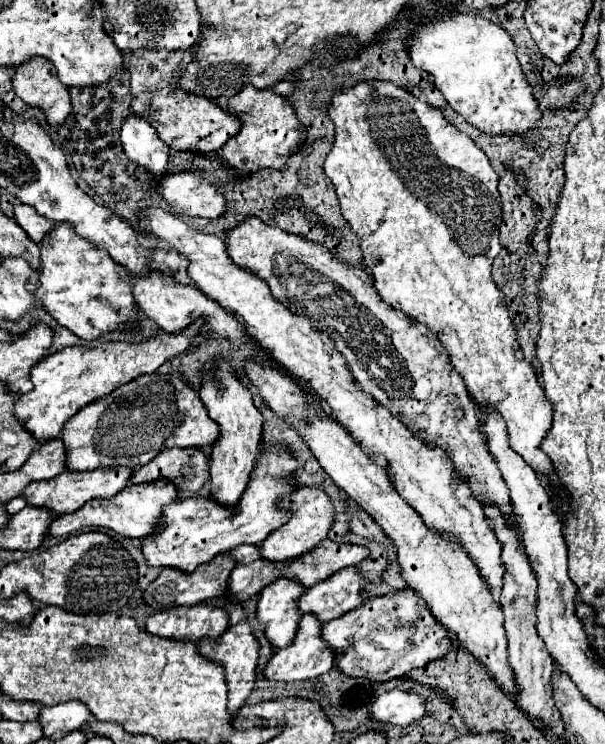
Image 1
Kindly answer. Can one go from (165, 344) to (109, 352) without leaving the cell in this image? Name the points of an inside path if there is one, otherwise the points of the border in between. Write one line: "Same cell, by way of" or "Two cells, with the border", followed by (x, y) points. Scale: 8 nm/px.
Same cell, by way of (160, 350), (141, 354), (126, 346)

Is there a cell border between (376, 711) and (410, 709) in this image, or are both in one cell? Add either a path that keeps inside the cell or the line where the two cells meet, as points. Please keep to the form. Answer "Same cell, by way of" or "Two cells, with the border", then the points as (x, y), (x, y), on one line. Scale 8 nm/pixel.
Same cell, by way of (393, 709)

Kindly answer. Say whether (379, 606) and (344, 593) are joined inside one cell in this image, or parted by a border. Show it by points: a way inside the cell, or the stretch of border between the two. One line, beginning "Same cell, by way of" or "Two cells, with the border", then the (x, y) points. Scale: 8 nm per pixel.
Two cells, with the border (323, 624), (328, 624), (338, 617), (343, 617), (348, 611), (353, 611), (356, 607), (360, 607), (365, 601)

